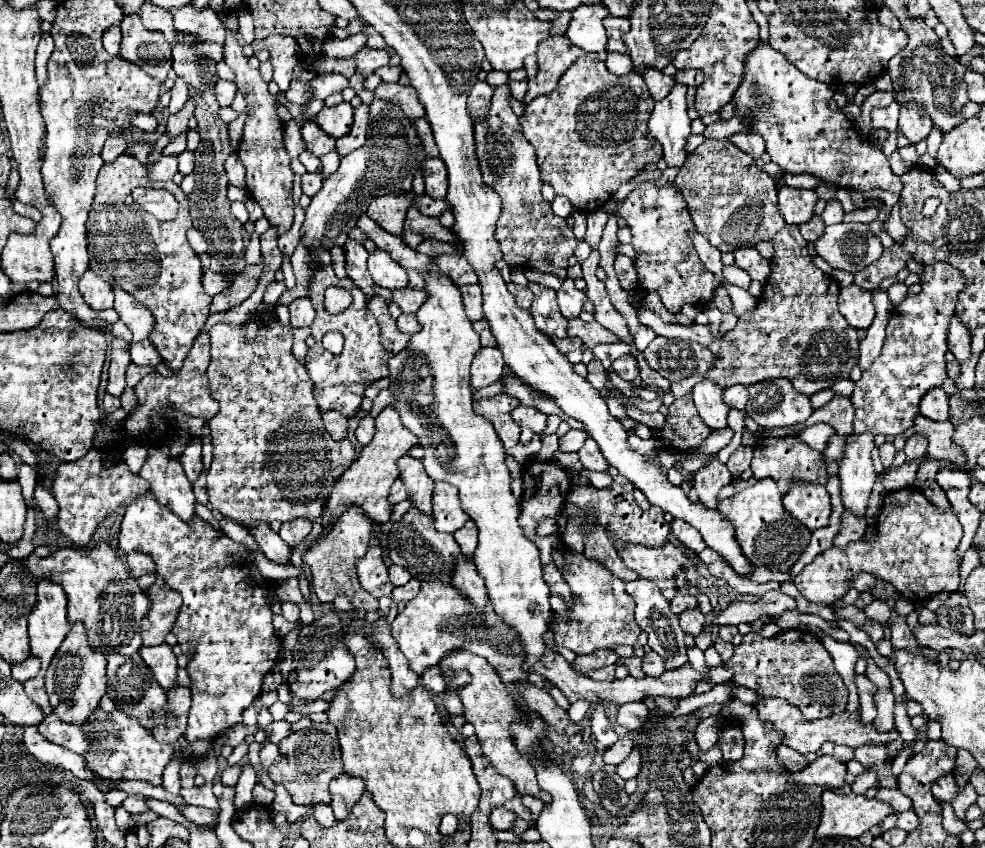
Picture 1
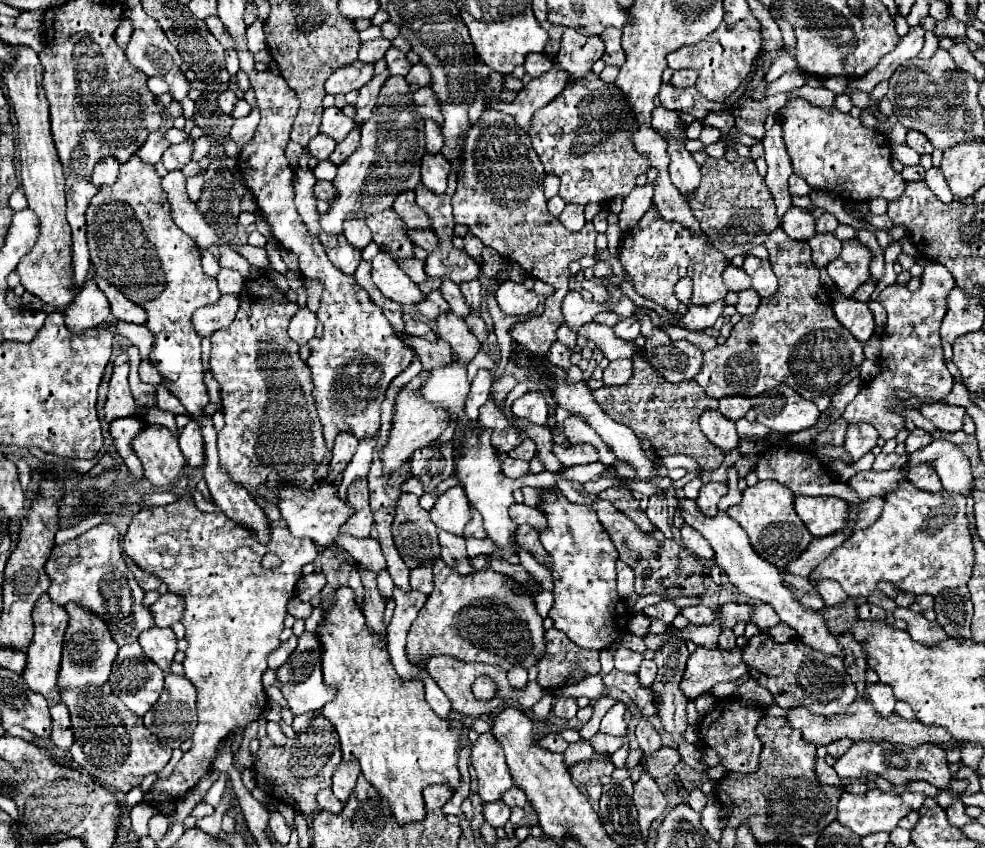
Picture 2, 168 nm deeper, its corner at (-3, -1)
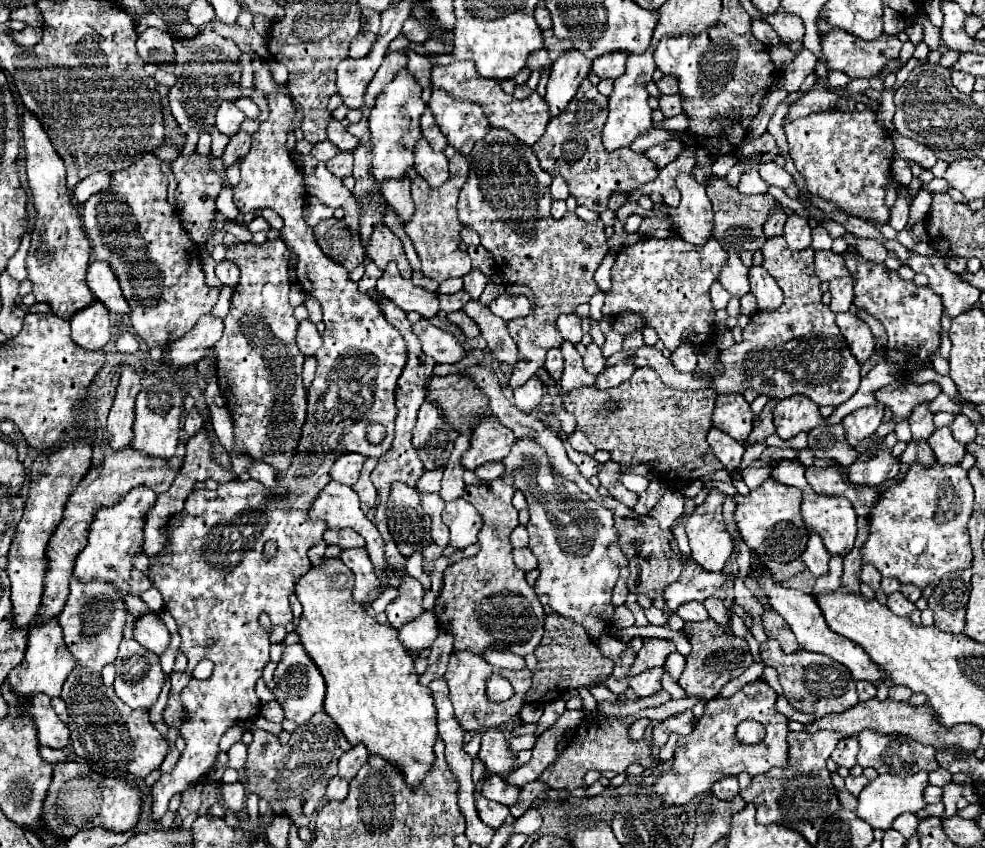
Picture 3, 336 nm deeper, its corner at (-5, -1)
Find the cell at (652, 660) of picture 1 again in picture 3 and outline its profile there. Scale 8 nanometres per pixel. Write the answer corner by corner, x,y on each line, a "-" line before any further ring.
651,668
639,676
633,676
629,686
633,688
633,692
639,696
639,698
645,698
645,696
653,696
661,690
661,676
663,676
663,668

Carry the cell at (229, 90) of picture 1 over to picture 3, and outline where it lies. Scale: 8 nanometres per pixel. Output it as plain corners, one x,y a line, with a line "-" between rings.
225,102
217,110
217,130
225,136
235,136
243,120
245,120
245,114
241,114
241,110
233,102

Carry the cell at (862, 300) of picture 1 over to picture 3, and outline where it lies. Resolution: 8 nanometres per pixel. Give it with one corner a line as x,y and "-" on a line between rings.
851,312
837,314
837,326
839,326
841,336
847,340
851,354
857,358
859,364
865,364
871,358
873,348
875,348
875,338
869,326
857,316
853,316

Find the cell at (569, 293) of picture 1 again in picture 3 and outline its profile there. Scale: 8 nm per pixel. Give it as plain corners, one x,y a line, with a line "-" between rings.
565,314
565,316
559,316
557,318
557,328
561,332
561,336
567,340
567,342
581,342
581,318
575,316
575,314

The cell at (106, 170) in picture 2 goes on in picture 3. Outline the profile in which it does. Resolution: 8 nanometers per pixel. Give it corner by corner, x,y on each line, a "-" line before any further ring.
93,172
91,176
87,176
85,180
81,180
81,182
75,186
73,198
75,198
79,204
83,204
91,194
99,192
99,190
105,188
107,184
109,184
109,174
105,174
105,172

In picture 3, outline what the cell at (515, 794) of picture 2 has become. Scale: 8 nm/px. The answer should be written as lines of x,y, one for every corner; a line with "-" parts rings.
487,774
485,780
483,780
483,786
481,786
481,794
489,800
495,800
495,802
501,802
505,806
511,806
517,802
519,798
519,790
505,784
505,780
497,774

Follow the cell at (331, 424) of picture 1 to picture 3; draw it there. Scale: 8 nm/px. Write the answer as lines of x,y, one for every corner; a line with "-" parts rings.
345,454
345,456
339,456
339,460
333,464
331,468
331,478
341,482
341,484
347,484
347,486
353,486
357,480
359,480
359,474
361,474
361,466
363,466
365,458
363,456
357,456
357,454

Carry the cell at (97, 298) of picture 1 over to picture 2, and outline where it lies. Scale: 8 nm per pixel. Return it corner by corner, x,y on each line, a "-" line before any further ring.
89,278
83,286
83,290
75,296
71,306
65,310
67,324
75,332
83,332
87,328
93,328
101,322
105,322
111,314
109,300
103,292
99,292
93,278

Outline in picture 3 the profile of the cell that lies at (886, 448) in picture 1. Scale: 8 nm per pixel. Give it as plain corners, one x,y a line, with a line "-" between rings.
857,446
857,458
847,468
849,482
861,486
879,486
883,480
895,478
897,474
899,474
899,460
885,446
879,446
877,454
865,462
863,462
863,446

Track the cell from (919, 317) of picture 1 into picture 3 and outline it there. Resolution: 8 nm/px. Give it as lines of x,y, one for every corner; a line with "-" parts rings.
843,252
845,266
849,268
855,280
855,300
853,304
873,318
877,318
887,332
887,358
897,362
907,372
913,372
915,366
931,366
931,354
939,348
939,330
941,330
941,296
937,296
929,286
915,286
911,280
899,278
895,270
889,270
885,264
867,262
861,256

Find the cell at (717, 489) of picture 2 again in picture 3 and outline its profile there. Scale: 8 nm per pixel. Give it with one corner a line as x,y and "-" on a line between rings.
723,492
721,498
707,498
701,506
695,508
695,512
685,524
691,556
701,568
709,572
723,570
725,562
733,554
733,540
721,516
723,502

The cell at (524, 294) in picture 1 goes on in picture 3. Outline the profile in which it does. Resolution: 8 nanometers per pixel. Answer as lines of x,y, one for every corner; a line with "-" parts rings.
503,294
499,298
495,298
491,304
489,304
491,312
497,314
499,318
503,320
515,320
515,318
523,318
531,312
531,302
529,298
525,296
509,296
509,294

